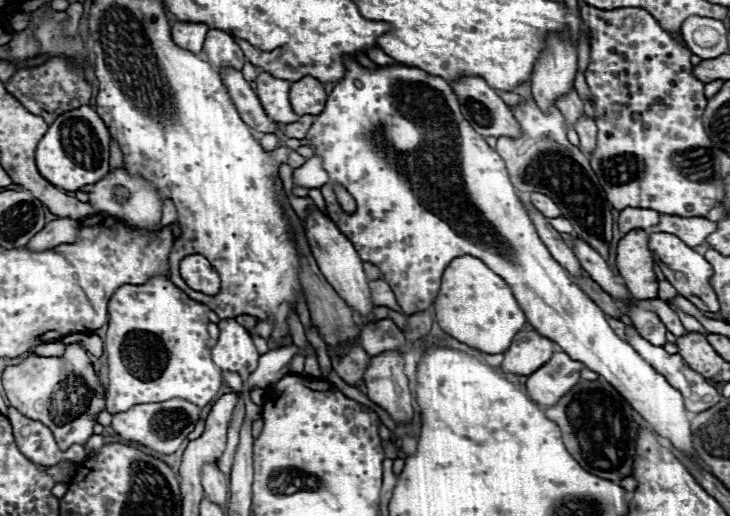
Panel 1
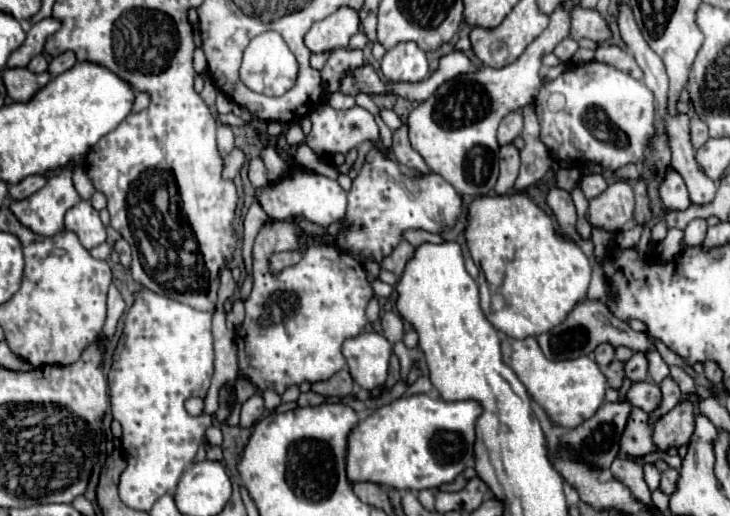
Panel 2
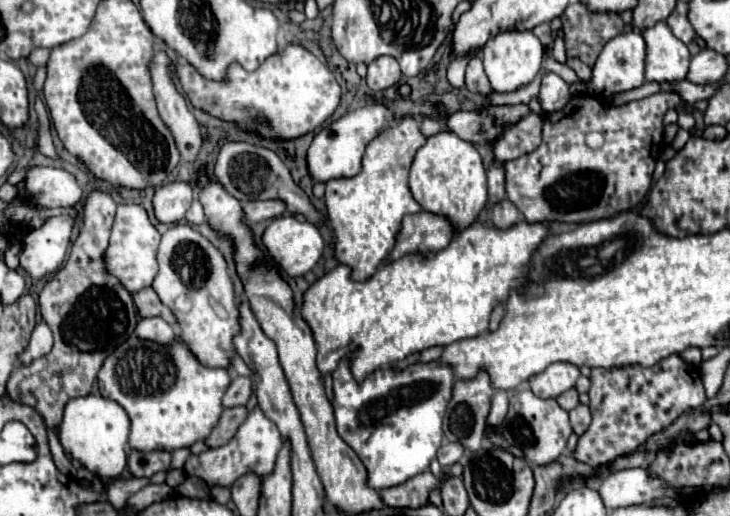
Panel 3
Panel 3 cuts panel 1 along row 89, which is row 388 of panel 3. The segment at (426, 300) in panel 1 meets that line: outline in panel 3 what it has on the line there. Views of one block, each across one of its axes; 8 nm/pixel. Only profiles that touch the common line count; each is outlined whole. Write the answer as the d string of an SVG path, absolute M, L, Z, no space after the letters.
M438 362L428 364L412 364L402 372L394 372L392 368L380 368L364 378L362 384L356 384L350 372L338 370L334 376L334 416L340 438L358 454L368 472L368 484L374 490L384 490L390 486L404 484L408 478L422 474L428 470L432 458L436 456L442 442L442 416L446 412L446 404L452 398L452 380L454 374L448 366L440 366Z

